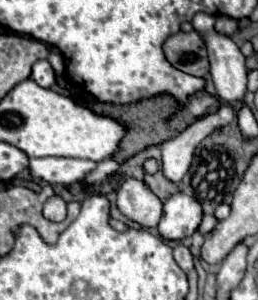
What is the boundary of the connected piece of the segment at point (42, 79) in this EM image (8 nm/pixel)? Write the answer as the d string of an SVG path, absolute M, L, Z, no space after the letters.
M47 59L37 61L37 63L33 65L33 75L31 75L31 79L33 79L37 85L41 85L41 87L53 87L53 85L55 85L55 71L53 71L53 67L49 65Z

